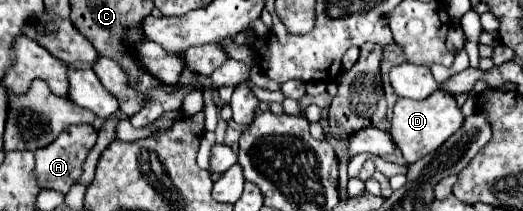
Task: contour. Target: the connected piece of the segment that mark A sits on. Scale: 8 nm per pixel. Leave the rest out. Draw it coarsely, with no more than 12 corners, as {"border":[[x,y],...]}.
{"border":[[70,126],[34,152],[40,188],[66,194],[96,142],[94,126]]}

